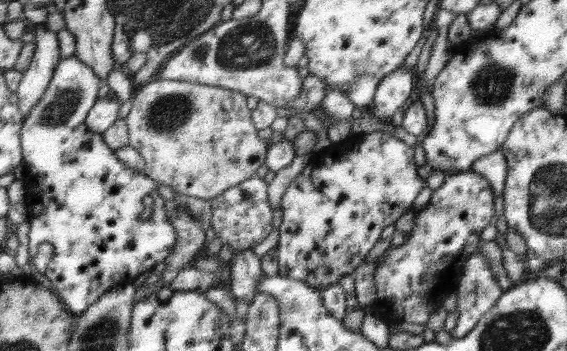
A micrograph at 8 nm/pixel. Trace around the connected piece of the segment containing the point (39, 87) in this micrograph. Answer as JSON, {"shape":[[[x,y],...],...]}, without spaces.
{"shape":[[[45,23],[39,24],[36,29],[35,41],[38,44],[37,54],[31,68],[24,73],[22,86],[16,92],[21,101],[21,112],[26,118],[31,117],[31,112],[43,100],[55,70],[62,62],[58,34],[49,30]]]}

